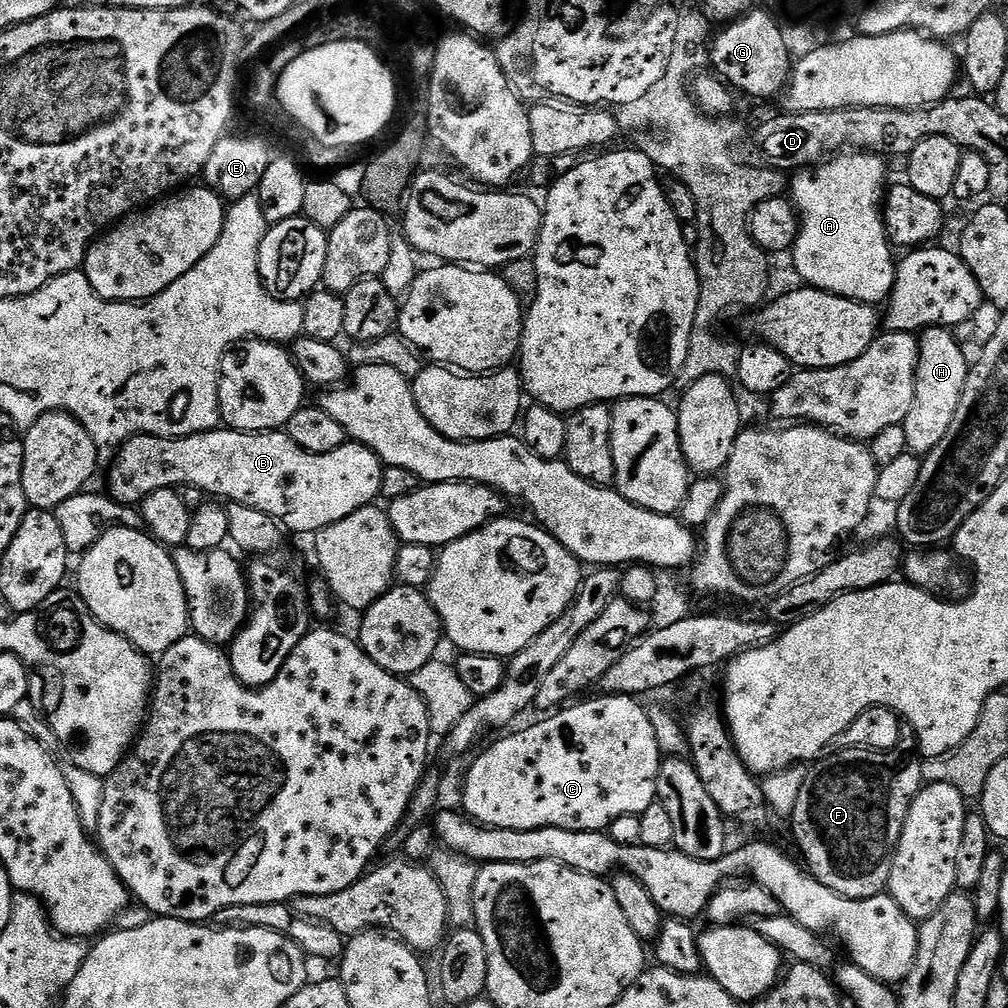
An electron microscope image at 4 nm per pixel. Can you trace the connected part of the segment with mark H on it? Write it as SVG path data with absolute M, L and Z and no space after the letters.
M925 328L918 336L920 357L916 363L916 401L903 422L908 452L916 458L927 456L942 438L946 438L946 430L950 430L950 422L954 422L954 414L958 414L958 402L962 402L970 360L964 357L959 342L952 336L955 335L946 328Z

